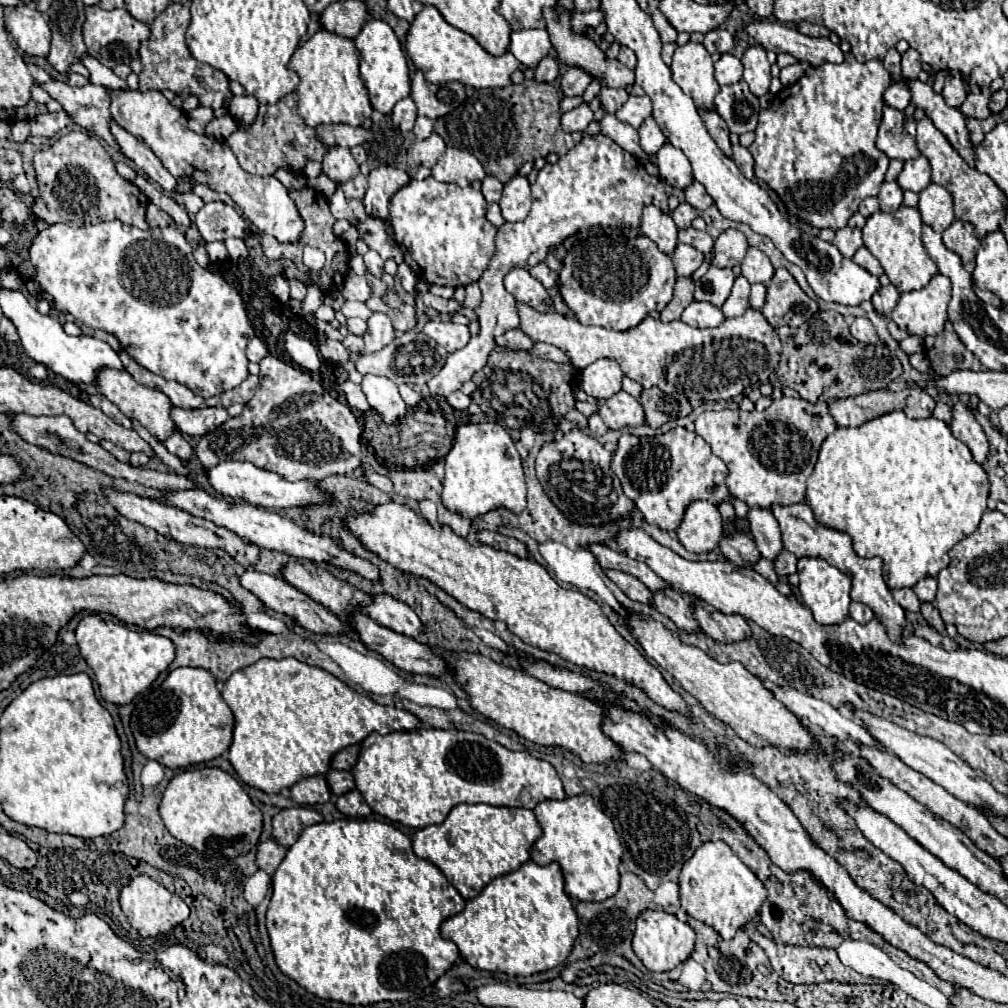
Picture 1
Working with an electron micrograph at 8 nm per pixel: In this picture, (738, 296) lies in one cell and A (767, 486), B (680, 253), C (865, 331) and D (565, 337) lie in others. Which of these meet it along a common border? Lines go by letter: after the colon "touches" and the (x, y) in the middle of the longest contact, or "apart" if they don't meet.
A: apart
B: apart
C: apart
D: touches (737, 315)

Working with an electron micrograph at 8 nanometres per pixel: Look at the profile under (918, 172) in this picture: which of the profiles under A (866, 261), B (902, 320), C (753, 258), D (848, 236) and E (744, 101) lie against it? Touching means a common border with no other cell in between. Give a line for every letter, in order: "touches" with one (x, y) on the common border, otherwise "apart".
A: apart
B: apart
C: apart
D: apart
E: apart

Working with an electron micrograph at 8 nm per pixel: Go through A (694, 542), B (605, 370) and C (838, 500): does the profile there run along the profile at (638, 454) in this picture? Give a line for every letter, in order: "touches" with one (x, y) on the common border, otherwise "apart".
A: touches (691, 503)
B: apart
C: apart

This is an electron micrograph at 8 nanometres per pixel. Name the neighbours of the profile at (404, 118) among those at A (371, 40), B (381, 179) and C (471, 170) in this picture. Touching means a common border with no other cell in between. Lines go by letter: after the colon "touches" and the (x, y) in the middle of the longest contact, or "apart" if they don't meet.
A: touches (396, 103)
B: apart
C: apart

